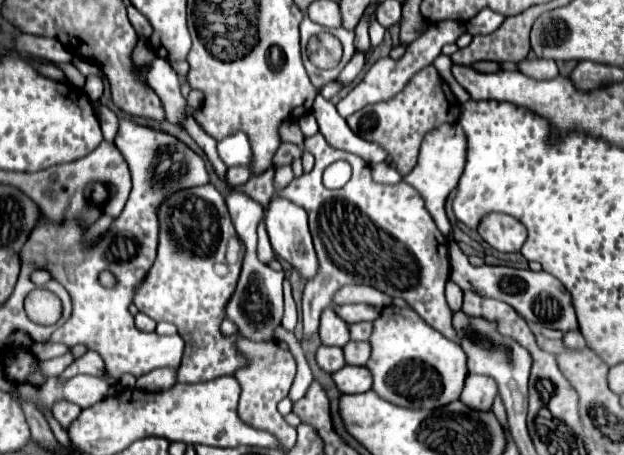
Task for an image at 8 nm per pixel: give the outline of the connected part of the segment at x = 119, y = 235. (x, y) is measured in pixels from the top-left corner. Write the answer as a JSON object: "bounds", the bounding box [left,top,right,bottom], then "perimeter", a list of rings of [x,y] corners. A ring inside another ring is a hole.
{"bounds":[20,116,209,378],"perimeter":[[[127,116],[119,118],[119,130],[115,136],[115,144],[117,144],[119,152],[125,154],[125,160],[129,164],[131,178],[133,178],[133,190],[129,194],[129,200],[127,200],[123,212],[113,220],[111,228],[99,238],[97,244],[93,244],[91,248],[83,248],[81,242],[85,230],[88,229],[87,226],[81,226],[75,220],[51,222],[51,220],[41,218],[41,224],[37,226],[37,232],[33,232],[33,236],[29,238],[29,244],[25,246],[25,252],[21,252],[20,260],[22,264],[23,262],[35,262],[40,268],[53,272],[53,278],[57,282],[61,282],[69,292],[72,300],[72,314],[65,325],[53,334],[53,342],[63,342],[69,348],[73,348],[75,344],[85,344],[89,350],[101,352],[101,356],[105,360],[105,370],[113,378],[119,378],[125,372],[133,372],[135,376],[141,376],[141,374],[151,372],[155,368],[181,364],[181,356],[183,356],[181,336],[159,336],[157,332],[139,330],[135,326],[134,316],[129,311],[129,305],[131,305],[131,298],[133,298],[133,288],[141,282],[141,278],[147,276],[147,272],[153,266],[155,256],[157,256],[157,244],[159,244],[159,216],[157,216],[157,212],[159,212],[161,204],[167,200],[167,196],[173,196],[179,190],[209,184],[209,174],[205,170],[203,158],[197,156],[181,140],[177,140],[175,136],[171,136],[163,130],[155,130],[155,128],[137,124]],[[105,268],[109,268],[113,274],[119,274],[119,284],[111,290],[103,288],[97,280],[99,272]]]}

